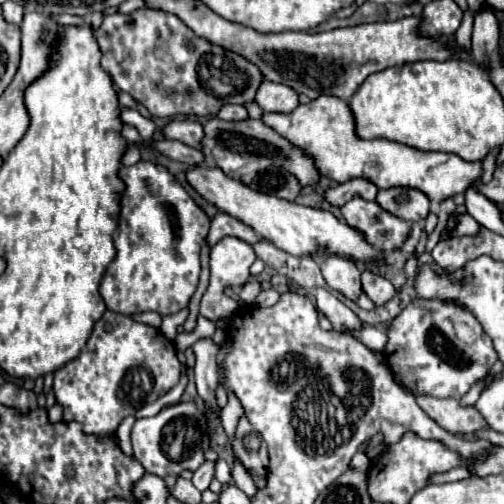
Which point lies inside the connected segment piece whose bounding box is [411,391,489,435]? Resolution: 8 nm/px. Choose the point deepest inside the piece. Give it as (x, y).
(448, 413)

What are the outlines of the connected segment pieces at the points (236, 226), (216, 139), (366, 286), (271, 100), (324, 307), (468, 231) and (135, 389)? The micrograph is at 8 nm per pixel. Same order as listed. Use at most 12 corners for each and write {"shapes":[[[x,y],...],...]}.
{"shapes":[[[217,211],[207,237],[209,247],[227,235],[257,243],[259,235],[239,219]],[[213,117],[203,155],[249,185],[267,167],[301,187],[323,177],[313,157],[263,121]],[[371,271],[361,273],[363,291],[375,305],[397,293],[391,281]],[[261,83],[255,101],[263,111],[287,115],[299,95],[283,83]],[[317,289],[317,309],[337,331],[359,329],[359,317],[327,289]],[[453,213],[449,237],[475,235],[477,221],[469,213]],[[105,311],[55,371],[63,419],[115,433],[177,385],[159,329]]]}

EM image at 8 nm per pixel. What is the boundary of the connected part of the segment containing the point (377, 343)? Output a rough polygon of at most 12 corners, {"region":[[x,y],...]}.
{"region":[[373,327],[350,332],[372,351],[383,352],[387,335]]}

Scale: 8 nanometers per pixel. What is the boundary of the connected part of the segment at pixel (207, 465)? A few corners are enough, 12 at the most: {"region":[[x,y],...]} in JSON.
{"region":[[205,461],[193,475],[199,491],[209,489],[215,461]]}

